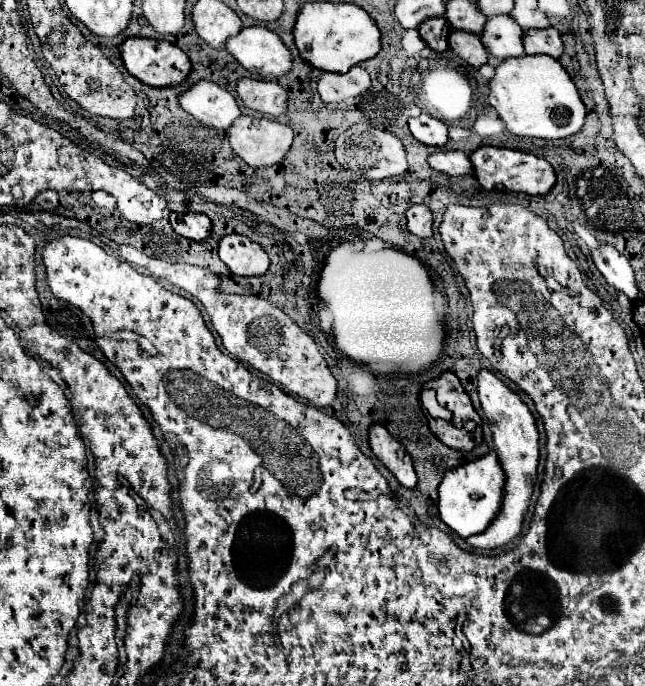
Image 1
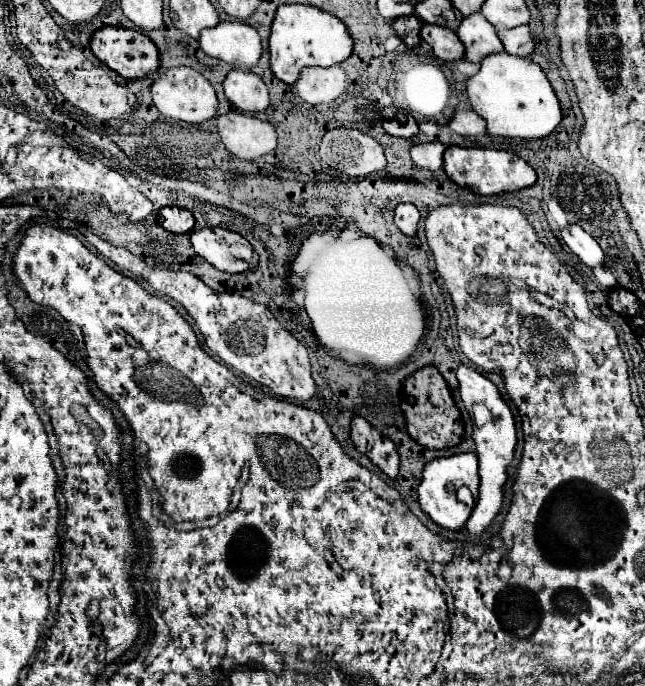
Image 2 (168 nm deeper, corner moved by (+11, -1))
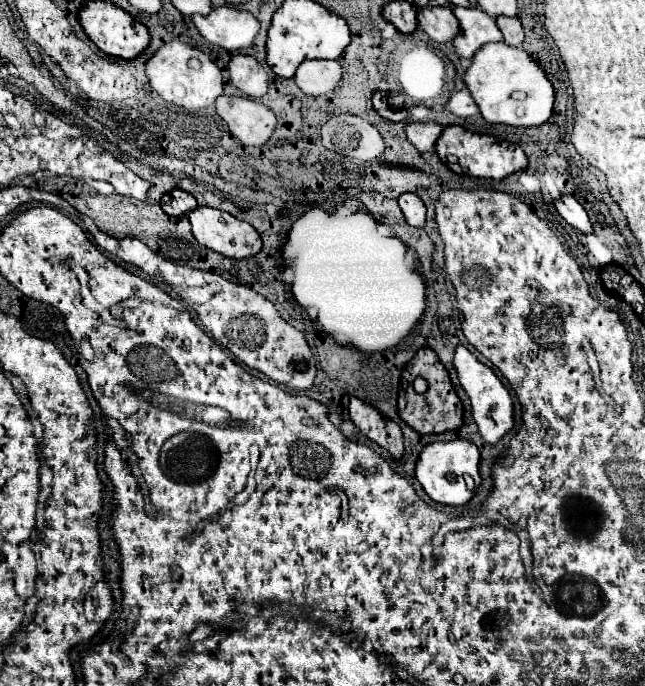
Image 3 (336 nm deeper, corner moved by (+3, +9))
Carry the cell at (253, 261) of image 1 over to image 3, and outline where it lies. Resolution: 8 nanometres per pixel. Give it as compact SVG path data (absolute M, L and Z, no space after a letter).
M200 206L188 214L194 238L228 258L250 258L262 250L260 234L228 212Z

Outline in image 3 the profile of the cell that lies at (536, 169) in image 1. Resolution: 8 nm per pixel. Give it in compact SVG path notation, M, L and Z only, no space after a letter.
M460 126L444 128L442 136L436 142L436 154L440 156L440 160L452 172L464 174L464 176L474 176L474 178L504 180L512 172L524 170L528 166L528 158L526 158L524 150L518 144L498 140L498 138L486 136L486 134L474 134L474 132L468 132L464 128L460 128Z

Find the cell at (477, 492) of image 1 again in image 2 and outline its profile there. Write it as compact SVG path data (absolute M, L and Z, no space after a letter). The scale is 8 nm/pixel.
M454 454L448 458L434 458L432 462L428 462L422 470L422 482L418 486L418 502L422 506L422 510L442 528L448 530L458 530L466 524L472 508L468 508L466 504L456 500L456 490L460 486L470 488L470 492L474 496L478 496L478 458L476 454Z

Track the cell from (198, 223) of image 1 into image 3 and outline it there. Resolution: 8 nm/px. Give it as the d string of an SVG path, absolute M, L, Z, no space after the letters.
M172 190L168 194L162 196L162 210L168 216L180 216L180 214L190 214L192 210L196 210L198 202L192 194L184 192L184 190Z

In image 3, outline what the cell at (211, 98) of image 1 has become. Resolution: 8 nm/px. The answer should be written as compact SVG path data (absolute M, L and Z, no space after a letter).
M168 42L164 44L148 62L146 62L146 76L150 86L170 104L182 106L186 110L200 110L208 108L216 102L222 94L222 74L212 64L208 56L194 50L182 42Z

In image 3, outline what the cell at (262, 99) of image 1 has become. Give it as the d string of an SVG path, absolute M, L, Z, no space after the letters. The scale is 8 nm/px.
M234 54L228 64L228 72L230 72L230 82L248 98L262 98L266 94L268 74L256 58Z

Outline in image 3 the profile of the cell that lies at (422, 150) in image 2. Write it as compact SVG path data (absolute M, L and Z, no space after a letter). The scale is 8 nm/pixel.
M414 122L406 126L406 136L408 140L420 150L420 152L434 152L436 150L436 140L442 134L442 126L438 124L422 124L422 122Z

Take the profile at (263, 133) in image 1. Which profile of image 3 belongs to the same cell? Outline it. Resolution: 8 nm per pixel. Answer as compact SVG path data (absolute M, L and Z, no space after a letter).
M220 96L216 112L242 146L262 146L276 128L276 116L262 102L238 96Z

